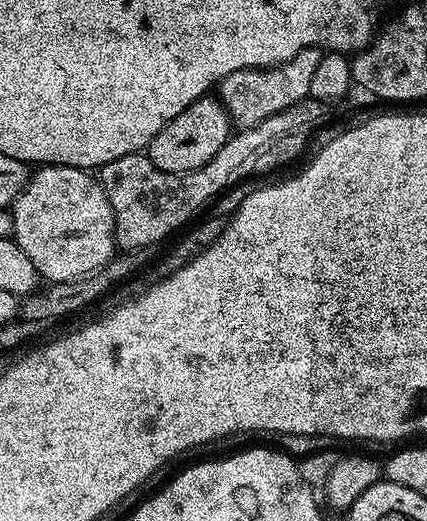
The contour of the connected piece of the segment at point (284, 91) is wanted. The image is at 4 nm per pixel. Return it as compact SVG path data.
M302 49L293 55L293 59L273 65L270 69L242 69L233 71L233 75L225 75L225 79L217 86L217 96L227 109L227 116L240 130L245 130L253 129L265 119L287 109L294 109L311 97L309 83L313 83L313 74L323 55L322 49Z

